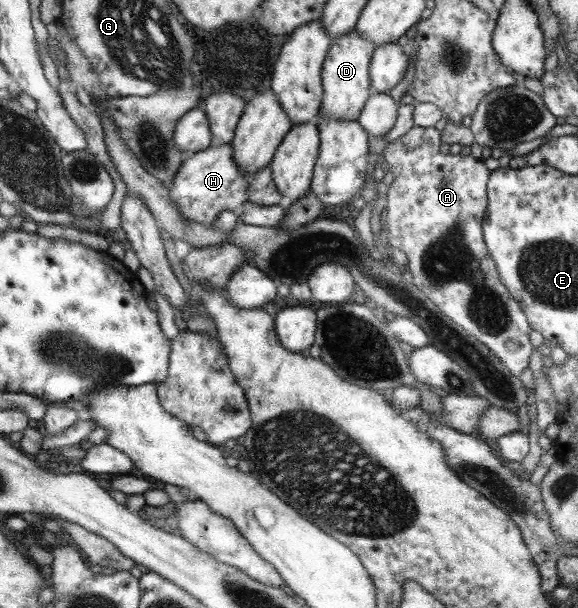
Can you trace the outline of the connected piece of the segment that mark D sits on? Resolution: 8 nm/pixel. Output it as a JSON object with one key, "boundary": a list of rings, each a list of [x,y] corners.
{"boundary":[[[350,29],[348,33],[340,35],[338,39],[332,39],[330,47],[326,52],[321,69],[321,87],[323,96],[318,115],[314,120],[314,125],[318,124],[318,119],[334,119],[334,121],[354,121],[362,109],[362,105],[371,93],[368,92],[370,87],[369,65],[374,51],[374,43],[362,39],[356,29]]]}

